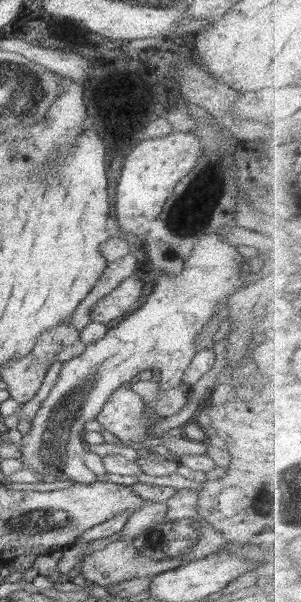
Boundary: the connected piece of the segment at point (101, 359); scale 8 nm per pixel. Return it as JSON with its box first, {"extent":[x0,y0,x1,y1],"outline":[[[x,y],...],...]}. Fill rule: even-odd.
{"extent":[19,225,247,484],"outline":[[[222,225],[215,232],[199,237],[200,240],[194,245],[194,250],[183,262],[183,272],[179,272],[177,276],[160,272],[160,275],[156,277],[153,290],[145,297],[137,311],[124,317],[124,320],[117,325],[109,327],[103,339],[86,345],[85,351],[79,357],[62,362],[57,382],[50,389],[50,394],[45,401],[41,403],[42,407],[39,407],[39,411],[31,422],[31,429],[22,437],[19,460],[25,468],[29,471],[33,468],[32,473],[36,474],[37,467],[41,463],[56,478],[59,474],[63,474],[80,484],[99,481],[99,477],[91,470],[90,465],[84,462],[84,457],[88,454],[83,438],[86,432],[85,423],[95,420],[103,406],[110,400],[111,394],[125,381],[130,381],[143,370],[159,369],[161,371],[161,380],[158,382],[160,389],[184,386],[181,376],[197,353],[194,348],[196,337],[207,328],[206,323],[213,317],[217,303],[226,302],[231,294],[235,294],[235,289],[242,284],[242,281],[247,281],[245,272],[237,274],[237,263],[243,261],[239,255],[242,248],[220,241],[220,233],[224,232],[227,226],[231,225]]]}

